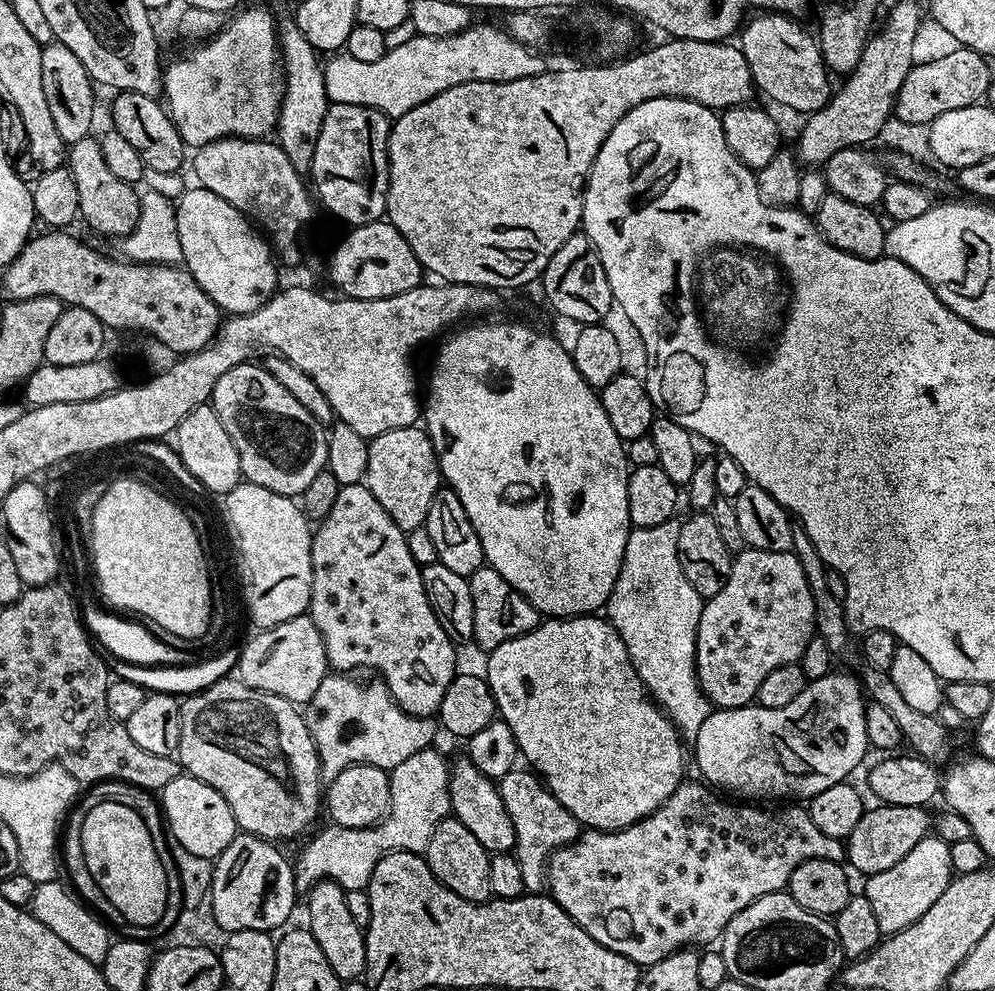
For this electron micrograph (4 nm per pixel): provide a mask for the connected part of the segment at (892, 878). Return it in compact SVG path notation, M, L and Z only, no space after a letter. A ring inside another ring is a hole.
M929 834L914 846L914 850L910 850L910 854L906 854L906 858L902 858L902 862L890 866L890 870L867 877L865 884L868 885L862 888L862 894L878 918L881 933L901 932L906 926L918 922L918 918L938 902L953 875L950 845L939 834Z

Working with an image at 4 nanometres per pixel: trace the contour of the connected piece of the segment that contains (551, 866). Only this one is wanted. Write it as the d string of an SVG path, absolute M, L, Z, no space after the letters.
M681 782L674 790L674 794L670 794L670 798L666 798L666 802L662 802L662 806L658 806L658 810L654 810L646 818L642 818L625 828L618 828L615 832L581 831L579 838L575 842L556 849L548 857L546 888L556 904L562 906L562 910L566 910L566 914L570 914L572 921L578 926L582 926L582 930L586 930L586 934L590 934L590 938L594 938L602 946L630 958L635 964L641 966L657 964L662 958L687 949L689 946L708 946L711 945L708 944L711 940L713 942L719 941L724 935L724 927L739 912L746 910L746 906L750 906L750 902L754 902L771 892L785 891L790 874L794 874L794 870L802 862L807 860L835 860L840 862L846 856L845 845L839 840L822 834L822 830L818 830L818 826L814 826L810 814L803 807L784 808L781 812L771 812L768 808L751 808L750 805L752 804L748 802L740 802L744 804L727 804L726 801L719 800L715 796L717 793L707 783L688 783Z

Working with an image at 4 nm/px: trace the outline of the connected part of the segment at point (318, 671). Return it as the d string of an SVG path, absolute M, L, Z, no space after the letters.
M311 615L290 618L290 622L282 622L255 634L257 636L238 652L238 679L254 690L262 690L266 694L286 698L291 704L305 706L313 698L324 676L330 672L326 646Z

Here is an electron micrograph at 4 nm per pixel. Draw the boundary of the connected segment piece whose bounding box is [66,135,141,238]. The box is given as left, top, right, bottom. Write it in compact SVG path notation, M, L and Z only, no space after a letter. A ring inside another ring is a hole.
M89 135L70 145L66 152L66 167L74 178L74 186L78 186L78 206L82 220L104 236L128 236L138 222L141 193L111 173L106 160L102 158L99 139Z

